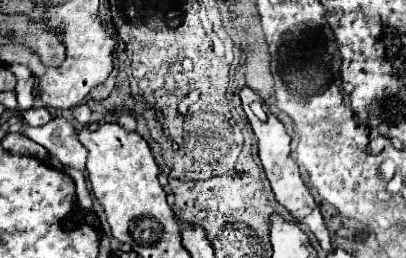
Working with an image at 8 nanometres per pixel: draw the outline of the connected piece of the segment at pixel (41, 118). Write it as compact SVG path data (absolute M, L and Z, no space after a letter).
M34 107L34 109L28 109L28 111L22 111L22 115L24 115L26 123L32 125L32 127L46 125L46 123L52 119L52 115L50 115L50 111L48 111L46 107L38 107L38 109Z

